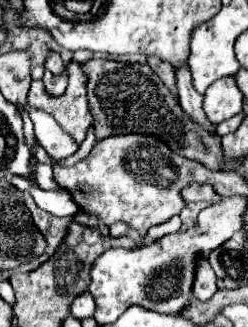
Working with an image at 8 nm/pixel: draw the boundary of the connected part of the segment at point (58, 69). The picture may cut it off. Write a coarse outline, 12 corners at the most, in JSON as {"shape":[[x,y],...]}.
{"shape":[[58,53],[46,59],[46,69],[54,75],[64,73]]}

